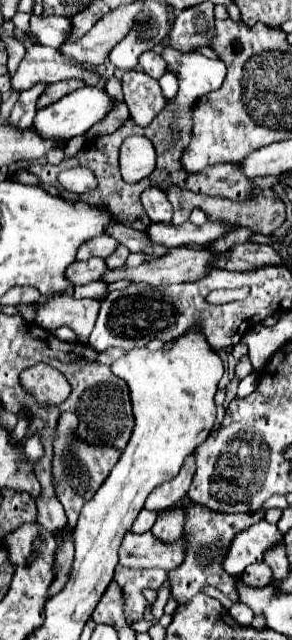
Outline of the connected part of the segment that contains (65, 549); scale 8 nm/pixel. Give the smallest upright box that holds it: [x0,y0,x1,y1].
[48,541,74,597]

